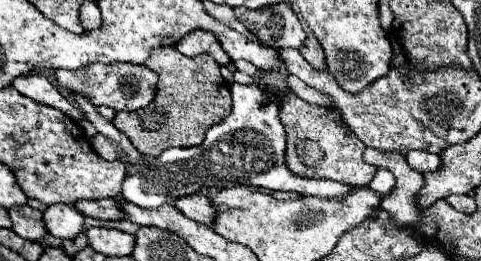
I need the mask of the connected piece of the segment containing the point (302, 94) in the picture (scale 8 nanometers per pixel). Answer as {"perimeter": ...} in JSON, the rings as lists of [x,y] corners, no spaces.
{"perimeter":[[[288,75],[286,81],[288,81],[288,87],[290,87],[300,99],[304,99],[304,101],[308,101],[308,103],[314,103],[314,105],[330,105],[330,107],[332,107],[332,101],[324,99],[324,97],[320,95],[320,91],[308,87],[308,85],[306,85],[302,79],[298,79],[296,75]]]}

